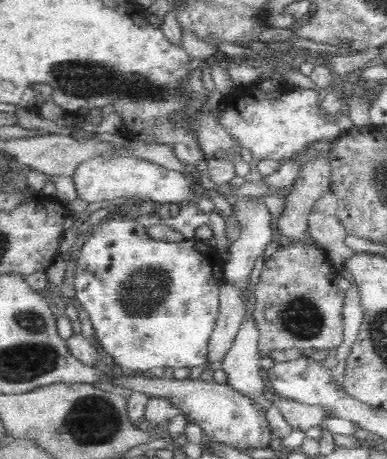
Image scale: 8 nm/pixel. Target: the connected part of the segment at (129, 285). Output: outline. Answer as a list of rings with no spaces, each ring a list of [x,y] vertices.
[[[125,217],[121,220],[110,220],[97,227],[89,235],[85,235],[84,242],[79,250],[76,260],[75,274],[75,296],[81,302],[83,308],[88,312],[96,338],[103,350],[110,356],[117,366],[117,370],[125,369],[129,372],[150,371],[151,368],[163,367],[168,372],[175,368],[194,368],[206,363],[208,357],[209,341],[214,330],[219,312],[219,292],[225,280],[222,257],[217,254],[214,247],[201,242],[196,238],[187,239],[178,243],[171,241],[153,240],[147,229],[136,220]]]

